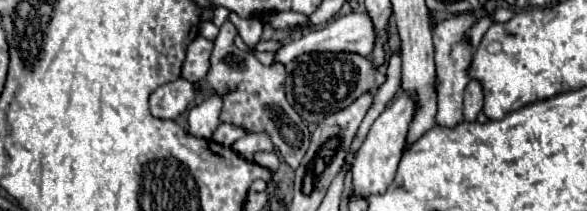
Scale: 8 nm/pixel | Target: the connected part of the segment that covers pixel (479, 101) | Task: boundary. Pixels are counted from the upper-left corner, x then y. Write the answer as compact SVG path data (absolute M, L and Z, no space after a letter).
M471 79L465 87L465 121L475 121L477 113L483 107L483 85L477 79Z

